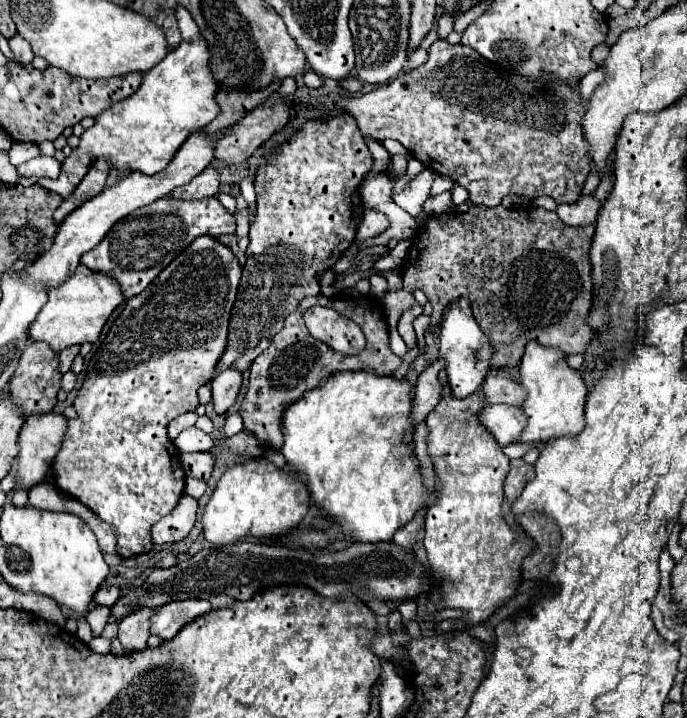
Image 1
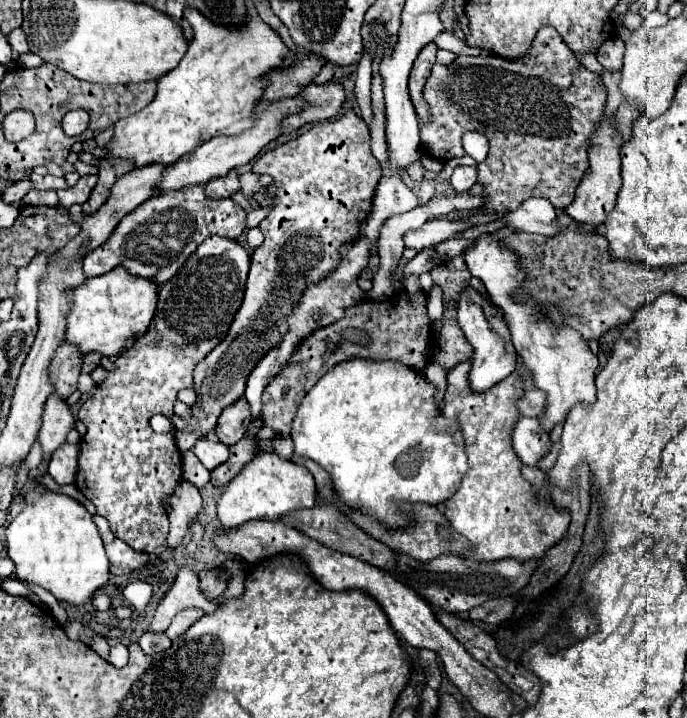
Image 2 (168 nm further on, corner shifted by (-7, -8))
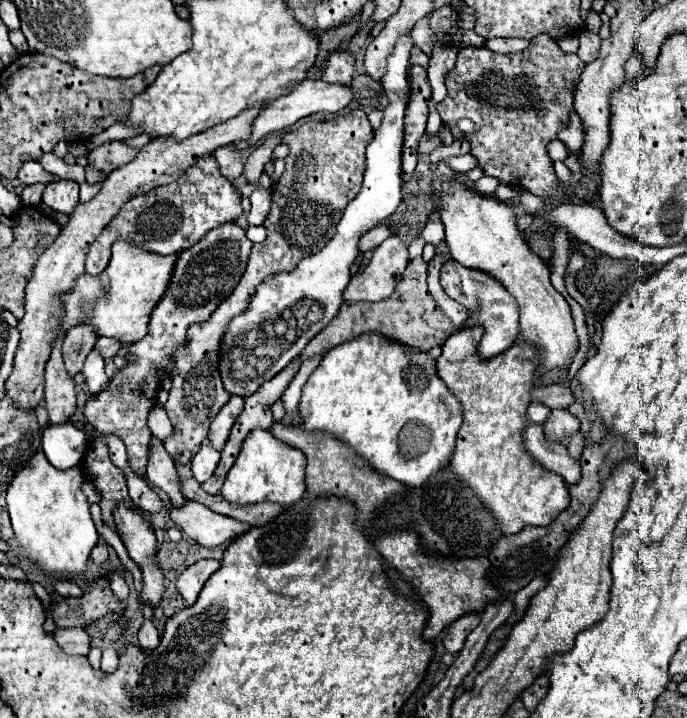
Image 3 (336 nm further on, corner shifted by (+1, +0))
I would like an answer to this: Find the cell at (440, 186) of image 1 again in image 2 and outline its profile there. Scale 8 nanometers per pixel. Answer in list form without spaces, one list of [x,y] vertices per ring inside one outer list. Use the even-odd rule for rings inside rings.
[[[456,166],[450,178],[454,192],[466,192],[476,182],[476,166]]]

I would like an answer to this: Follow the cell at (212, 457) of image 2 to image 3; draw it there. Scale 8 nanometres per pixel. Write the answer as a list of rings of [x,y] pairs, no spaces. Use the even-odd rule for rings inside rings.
[[[204,444],[198,448],[198,452],[194,454],[192,458],[192,474],[194,478],[204,484],[216,470],[218,466],[218,460],[220,460],[220,452],[214,450],[210,444]]]

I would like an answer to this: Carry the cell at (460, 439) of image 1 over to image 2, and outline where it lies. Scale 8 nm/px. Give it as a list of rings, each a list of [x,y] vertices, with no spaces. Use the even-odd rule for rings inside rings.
[[[468,362],[458,364],[448,374],[442,416],[456,420],[462,430],[468,470],[456,498],[446,502],[448,528],[438,526],[438,534],[442,540],[450,540],[454,530],[468,538],[472,548],[458,554],[460,558],[478,562],[496,562],[504,558],[514,558],[518,562],[542,560],[544,554],[556,546],[556,542],[560,542],[568,530],[568,512],[560,512],[554,506],[544,506],[544,502],[534,498],[532,486],[528,486],[520,474],[522,462],[516,458],[510,440],[512,426],[518,418],[512,398],[516,398],[520,390],[522,382],[516,372],[500,382],[500,386],[494,386],[484,394],[472,394],[472,390],[468,390]]]

